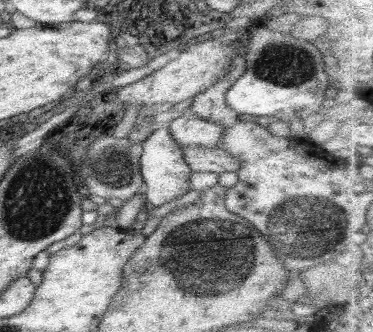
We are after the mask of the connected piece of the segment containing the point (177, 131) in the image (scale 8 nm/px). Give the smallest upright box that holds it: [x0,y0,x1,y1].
[169,110,224,148]

